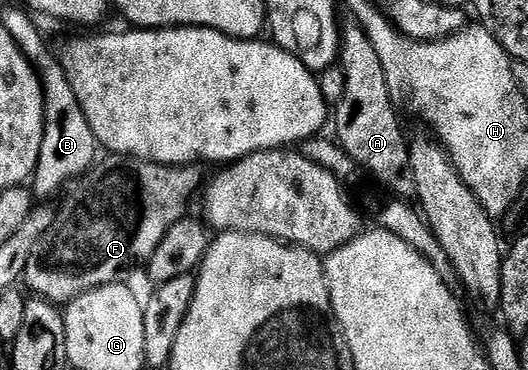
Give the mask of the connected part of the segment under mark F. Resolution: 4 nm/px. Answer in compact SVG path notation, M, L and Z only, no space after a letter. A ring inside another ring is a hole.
M117 155L107 156L107 161L99 160L97 164L85 176L77 182L78 190L71 195L66 201L66 206L60 209L55 216L52 227L48 227L48 231L44 235L44 239L40 239L40 243L36 243L36 251L32 251L32 259L28 259L28 267L26 268L26 276L24 285L27 290L35 298L42 298L45 301L51 301L58 307L65 307L70 304L72 299L76 299L80 295L84 295L93 289L99 289L105 285L116 285L127 280L129 273L134 273L138 268L145 266L152 259L152 255L156 251L156 247L160 247L160 243L164 239L164 235L168 235L168 231L176 223L180 223L183 217L187 216L190 200L199 196L200 190L204 185L204 177L202 181L202 173L197 164L180 165L171 167L168 165L158 165L155 161L139 161L137 157L120 157Z

